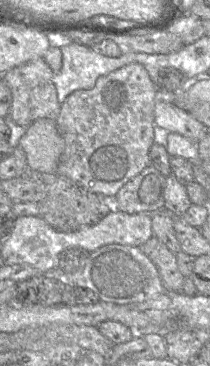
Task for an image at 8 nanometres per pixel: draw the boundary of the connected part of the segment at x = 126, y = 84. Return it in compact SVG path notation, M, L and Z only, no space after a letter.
M139 63L100 76L91 89L69 94L55 120L65 142L56 173L113 199L129 180L151 165L149 150L155 143L154 109L159 98L158 87Z

